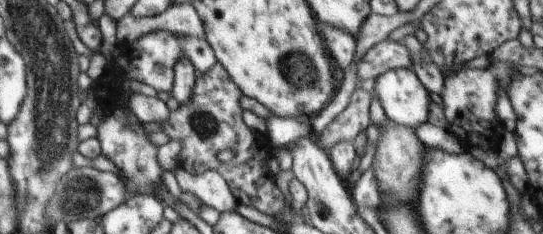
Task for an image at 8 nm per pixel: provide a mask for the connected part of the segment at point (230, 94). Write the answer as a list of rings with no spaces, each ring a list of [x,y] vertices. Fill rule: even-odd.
[[[217,63],[195,79],[191,99],[187,103],[181,103],[175,111],[169,111],[167,120],[159,123],[160,129],[170,140],[180,141],[178,161],[184,171],[193,175],[208,170],[217,171],[225,179],[237,203],[255,208],[267,216],[279,217],[281,211],[285,211],[286,201],[267,167],[273,147],[243,123],[241,97],[244,97],[243,93]],[[227,149],[233,151],[234,157],[230,162],[221,163],[217,159],[217,153]]]

